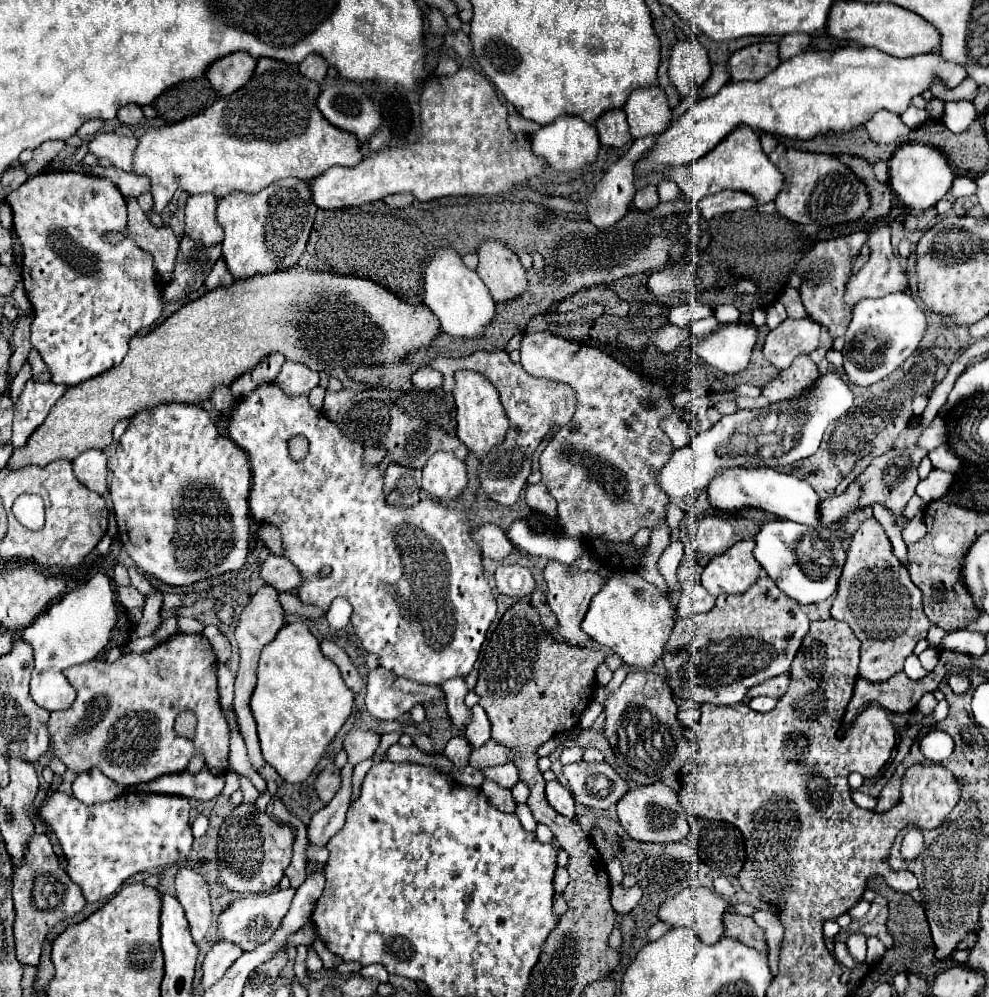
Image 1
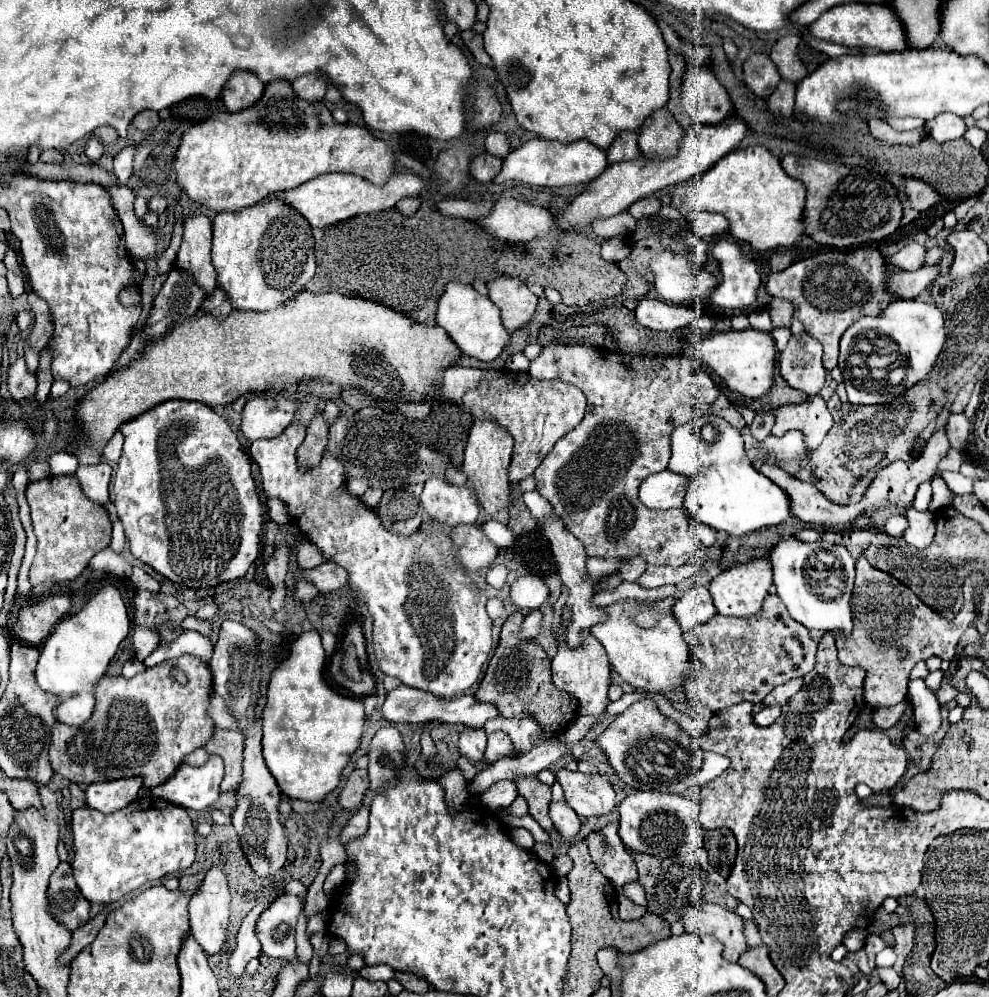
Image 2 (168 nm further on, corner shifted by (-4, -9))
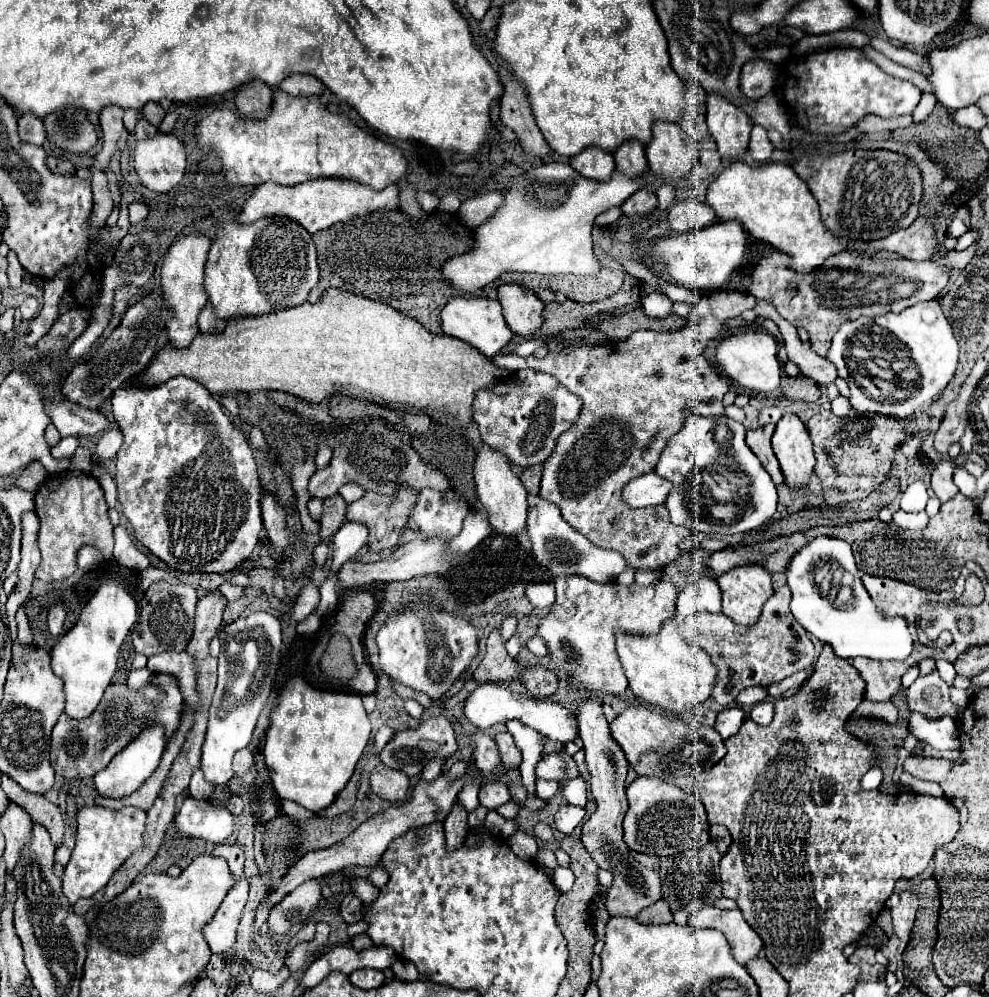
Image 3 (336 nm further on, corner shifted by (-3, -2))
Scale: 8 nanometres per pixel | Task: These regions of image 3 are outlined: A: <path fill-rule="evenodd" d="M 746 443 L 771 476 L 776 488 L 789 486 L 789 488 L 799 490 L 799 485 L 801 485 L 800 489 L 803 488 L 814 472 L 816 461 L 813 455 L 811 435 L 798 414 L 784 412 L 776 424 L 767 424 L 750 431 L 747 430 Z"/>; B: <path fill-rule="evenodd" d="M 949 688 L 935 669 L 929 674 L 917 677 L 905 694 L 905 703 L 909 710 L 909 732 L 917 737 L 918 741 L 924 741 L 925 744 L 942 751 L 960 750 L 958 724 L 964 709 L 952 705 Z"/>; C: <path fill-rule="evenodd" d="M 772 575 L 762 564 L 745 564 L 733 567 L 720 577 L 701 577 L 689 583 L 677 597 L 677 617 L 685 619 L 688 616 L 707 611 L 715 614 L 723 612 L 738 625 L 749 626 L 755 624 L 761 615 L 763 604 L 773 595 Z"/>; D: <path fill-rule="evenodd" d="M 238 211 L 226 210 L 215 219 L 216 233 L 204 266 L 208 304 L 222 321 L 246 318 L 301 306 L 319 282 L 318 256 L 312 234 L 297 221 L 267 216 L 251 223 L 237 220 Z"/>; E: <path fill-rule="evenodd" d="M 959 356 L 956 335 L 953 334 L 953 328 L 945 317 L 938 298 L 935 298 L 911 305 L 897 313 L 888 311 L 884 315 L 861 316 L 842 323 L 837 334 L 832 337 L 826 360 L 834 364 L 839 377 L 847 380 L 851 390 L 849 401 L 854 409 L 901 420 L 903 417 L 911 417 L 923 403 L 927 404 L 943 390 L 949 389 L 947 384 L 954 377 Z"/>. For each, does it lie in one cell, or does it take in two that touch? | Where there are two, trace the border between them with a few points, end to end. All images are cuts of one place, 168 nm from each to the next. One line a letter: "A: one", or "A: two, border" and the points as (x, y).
A: two, border (776, 424), (771, 435), (771, 448), (786, 485)
B: two, border (909, 712), (922, 712), (933, 719), (947, 715), (958, 723)
C: two, border (716, 579), (721, 594), (722, 611)
D: one
E: one

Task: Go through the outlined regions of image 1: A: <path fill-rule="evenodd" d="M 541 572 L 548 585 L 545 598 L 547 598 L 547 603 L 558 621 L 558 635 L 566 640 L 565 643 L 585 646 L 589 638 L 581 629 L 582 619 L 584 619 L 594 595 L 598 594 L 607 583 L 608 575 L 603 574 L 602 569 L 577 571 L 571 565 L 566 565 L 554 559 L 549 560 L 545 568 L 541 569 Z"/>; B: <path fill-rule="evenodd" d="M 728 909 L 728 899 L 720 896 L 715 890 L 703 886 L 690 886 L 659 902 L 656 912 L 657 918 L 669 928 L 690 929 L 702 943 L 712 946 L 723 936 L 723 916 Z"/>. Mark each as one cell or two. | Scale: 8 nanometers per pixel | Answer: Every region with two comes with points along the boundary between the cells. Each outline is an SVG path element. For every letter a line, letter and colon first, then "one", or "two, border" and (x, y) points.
A: one
B: one

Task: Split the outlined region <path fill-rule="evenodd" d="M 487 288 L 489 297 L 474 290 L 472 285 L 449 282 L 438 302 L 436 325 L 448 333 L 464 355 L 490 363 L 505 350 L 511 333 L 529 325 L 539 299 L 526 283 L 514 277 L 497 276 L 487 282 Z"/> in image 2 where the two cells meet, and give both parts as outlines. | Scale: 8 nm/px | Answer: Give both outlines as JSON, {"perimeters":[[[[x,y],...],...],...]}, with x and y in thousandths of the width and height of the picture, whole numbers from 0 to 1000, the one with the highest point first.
{"perimeters":[[[[503,277],[492,283],[494,301],[507,311],[511,331],[520,334],[535,326],[542,312],[544,299],[524,279]]],[[[454,283],[445,298],[441,312],[441,326],[453,334],[469,356],[495,364],[504,359],[516,343],[517,334],[511,331],[507,322],[507,311],[494,298],[479,291],[477,286]]]]}

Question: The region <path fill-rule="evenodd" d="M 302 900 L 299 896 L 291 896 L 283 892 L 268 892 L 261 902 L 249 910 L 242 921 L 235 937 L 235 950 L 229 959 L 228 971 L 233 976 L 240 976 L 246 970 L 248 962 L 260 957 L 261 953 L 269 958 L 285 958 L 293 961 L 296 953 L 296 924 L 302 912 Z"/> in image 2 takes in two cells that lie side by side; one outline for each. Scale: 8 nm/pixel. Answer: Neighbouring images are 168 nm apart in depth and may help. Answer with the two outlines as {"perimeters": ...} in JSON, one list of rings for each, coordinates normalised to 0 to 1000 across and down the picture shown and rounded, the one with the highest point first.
{"perimeters":[[[[271,895],[264,905],[252,913],[249,921],[245,924],[241,937],[238,940],[238,953],[232,962],[231,974],[236,979],[243,979],[249,973],[251,965],[264,959],[264,947],[260,938],[260,925],[264,918],[272,912],[281,898],[285,895]]],[[[284,896],[261,922],[264,956],[272,961],[296,964],[299,956],[299,927],[305,915],[302,899]]]]}

